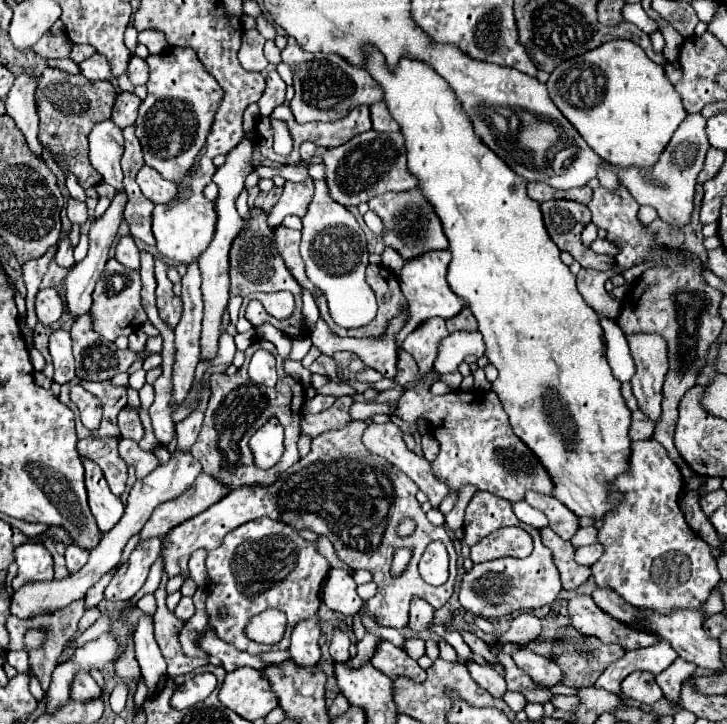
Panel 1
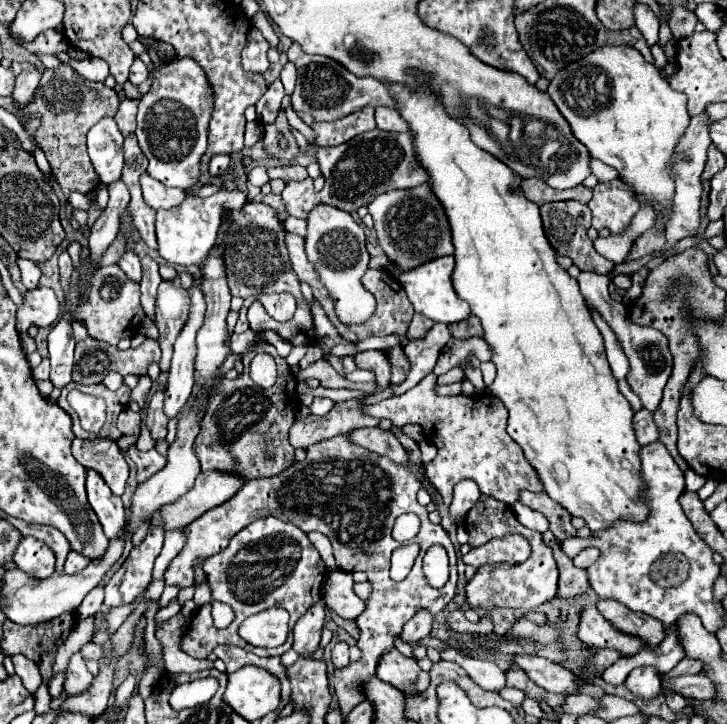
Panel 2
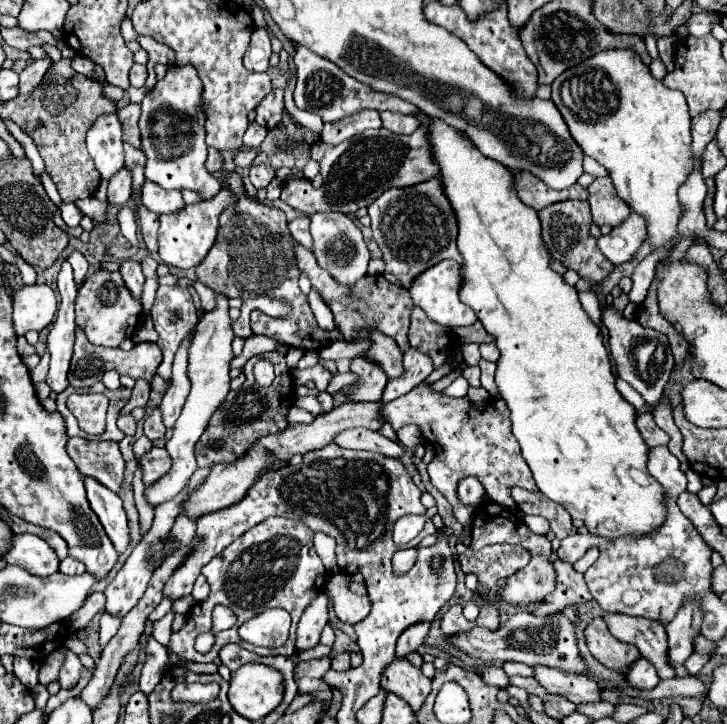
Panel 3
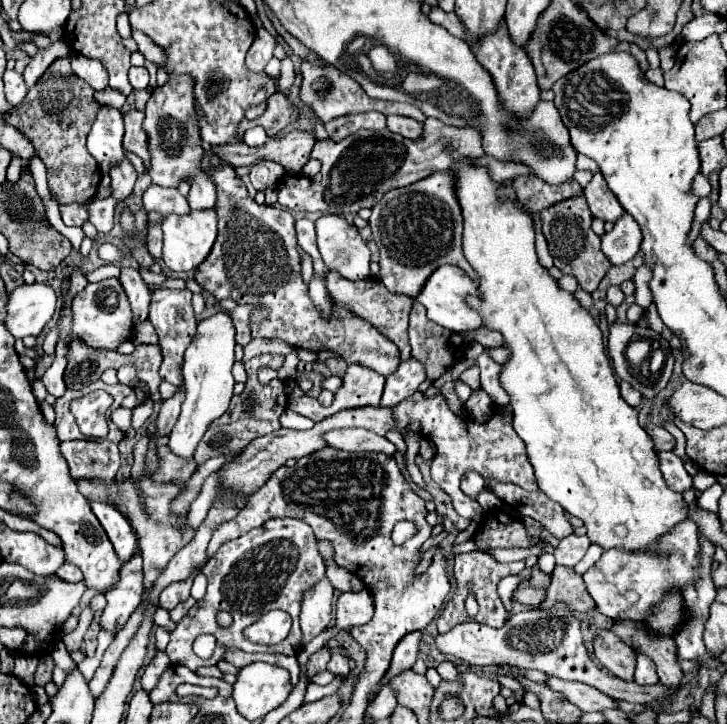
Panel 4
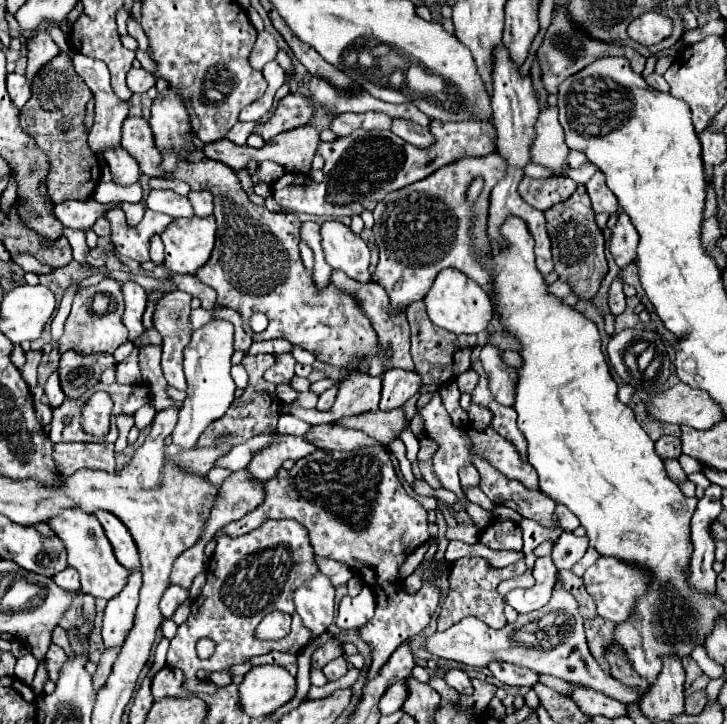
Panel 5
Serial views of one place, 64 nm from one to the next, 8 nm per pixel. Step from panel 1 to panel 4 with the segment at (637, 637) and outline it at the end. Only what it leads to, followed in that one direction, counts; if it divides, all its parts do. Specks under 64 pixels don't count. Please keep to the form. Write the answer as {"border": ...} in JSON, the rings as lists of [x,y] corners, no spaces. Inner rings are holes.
{"border":[[[600,630],[598,638],[594,642],[596,650],[596,660],[610,670],[610,674],[632,682],[634,680],[634,666],[636,666],[636,652],[618,640],[614,632],[610,634],[608,630]]]}

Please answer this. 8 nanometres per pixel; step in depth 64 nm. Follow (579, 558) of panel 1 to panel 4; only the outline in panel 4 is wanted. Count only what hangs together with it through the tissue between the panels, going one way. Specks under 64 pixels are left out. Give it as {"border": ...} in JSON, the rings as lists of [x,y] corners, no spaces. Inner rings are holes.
{"border":[[[592,544],[590,548],[588,548],[588,552],[586,552],[586,556],[574,566],[574,572],[576,574],[584,574],[598,558],[600,558],[600,554],[602,554],[602,548],[600,546],[596,546],[596,544]]]}

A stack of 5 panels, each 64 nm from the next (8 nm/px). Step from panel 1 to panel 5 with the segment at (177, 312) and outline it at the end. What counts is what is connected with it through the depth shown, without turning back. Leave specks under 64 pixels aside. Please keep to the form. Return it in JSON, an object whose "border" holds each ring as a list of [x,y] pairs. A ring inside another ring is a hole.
{"border":[[[168,292],[154,310],[154,328],[164,336],[162,370],[170,386],[186,390],[182,372],[182,350],[190,342],[190,296],[186,292]]]}

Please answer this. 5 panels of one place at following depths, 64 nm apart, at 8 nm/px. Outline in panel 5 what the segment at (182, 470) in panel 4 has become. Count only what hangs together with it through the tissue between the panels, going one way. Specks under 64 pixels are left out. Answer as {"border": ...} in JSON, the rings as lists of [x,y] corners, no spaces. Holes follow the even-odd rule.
{"border":[[[176,444],[166,446],[166,454],[170,460],[178,462],[182,468],[190,470],[190,472],[198,472],[198,474],[208,474],[216,460],[226,456],[232,450],[232,444],[222,444],[222,448],[200,448],[194,446],[190,450],[182,450]]]}

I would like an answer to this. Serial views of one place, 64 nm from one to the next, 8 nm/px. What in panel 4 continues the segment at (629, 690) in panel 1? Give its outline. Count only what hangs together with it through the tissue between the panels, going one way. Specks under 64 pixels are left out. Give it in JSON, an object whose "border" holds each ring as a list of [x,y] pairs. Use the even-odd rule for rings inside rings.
{"border":[[[640,652],[636,654],[636,682],[638,684],[656,684],[658,682],[656,664]]]}

